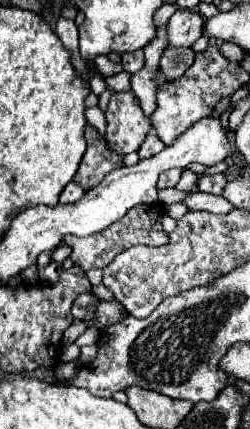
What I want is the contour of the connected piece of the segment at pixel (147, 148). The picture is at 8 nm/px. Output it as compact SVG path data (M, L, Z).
M152 129L152 131L146 135L146 139L144 139L142 147L138 149L138 155L140 155L140 159L148 159L148 157L152 157L152 155L160 153L162 149L164 149L164 143L156 137L156 131Z

